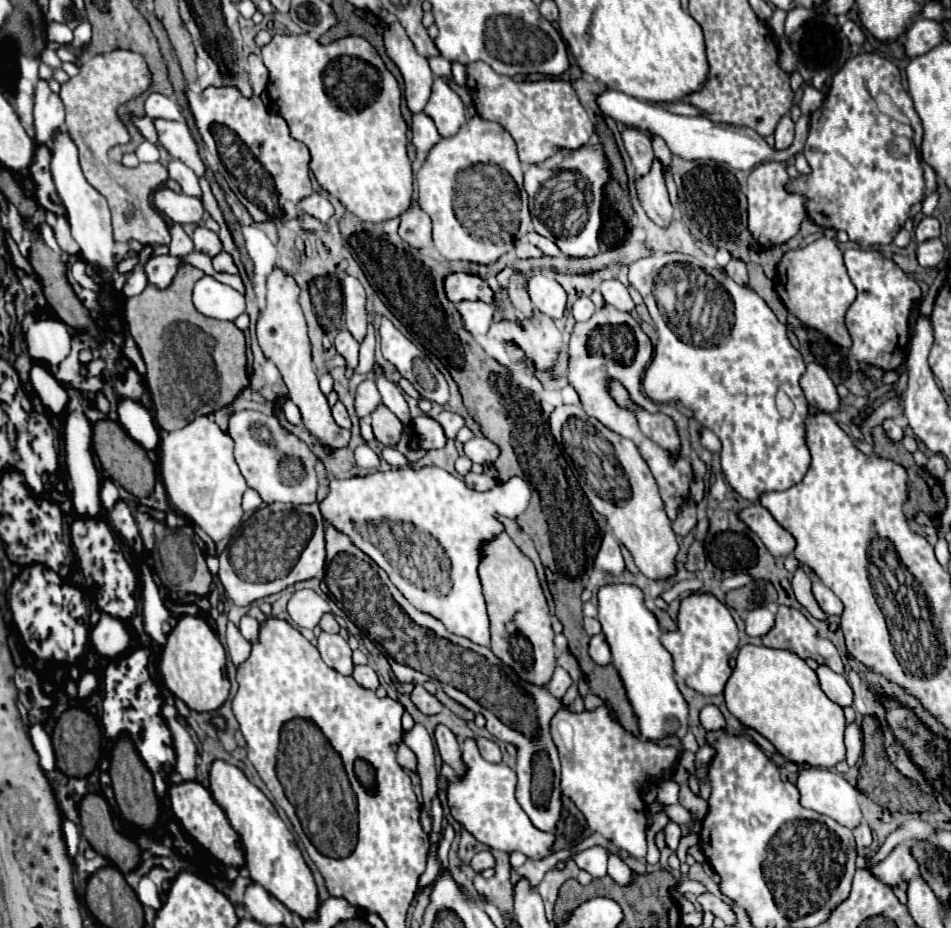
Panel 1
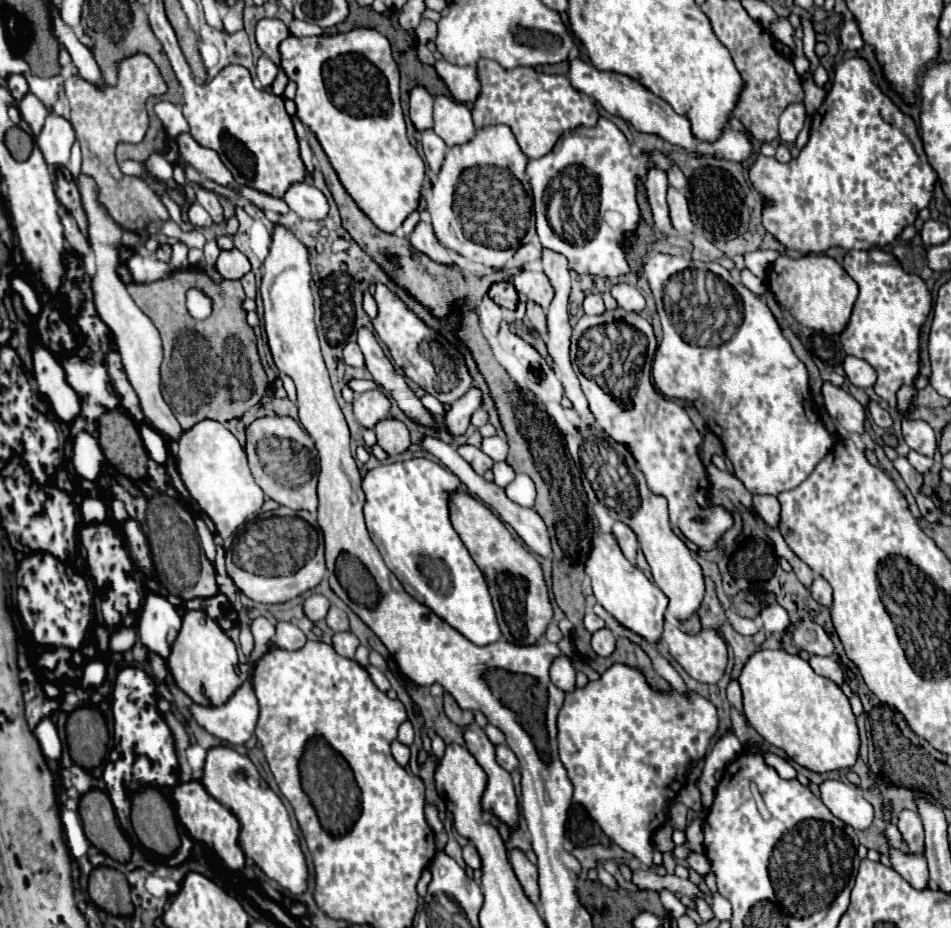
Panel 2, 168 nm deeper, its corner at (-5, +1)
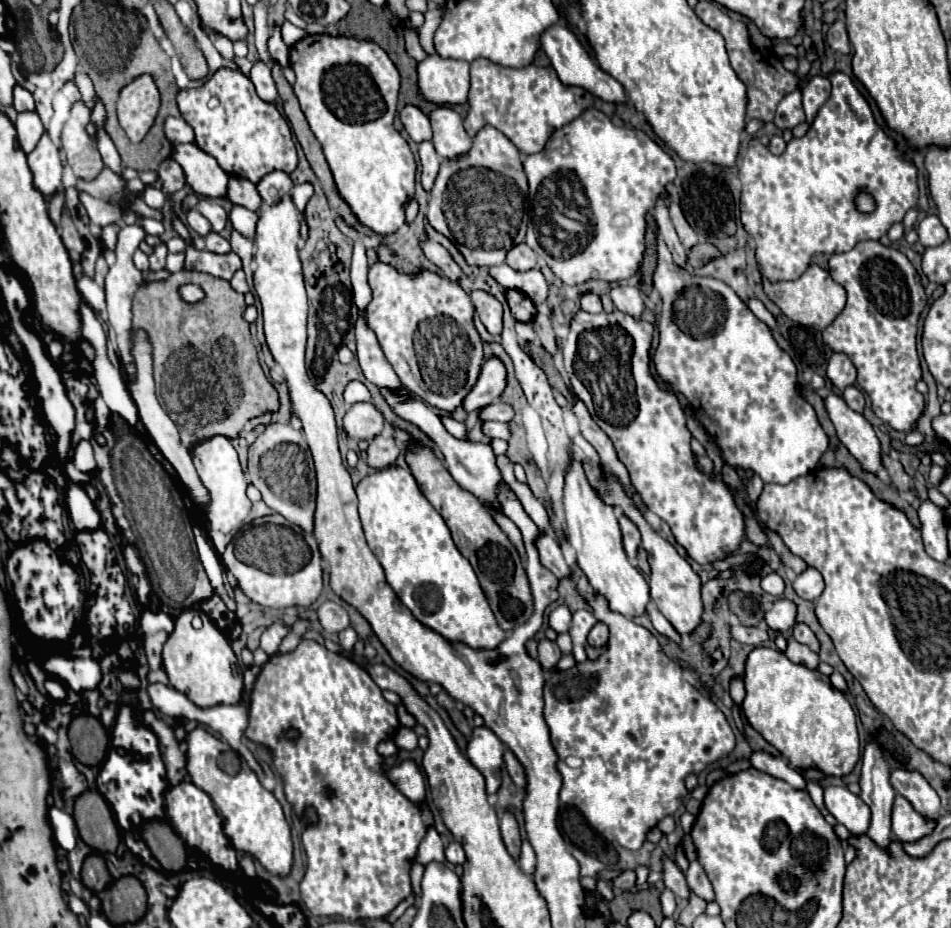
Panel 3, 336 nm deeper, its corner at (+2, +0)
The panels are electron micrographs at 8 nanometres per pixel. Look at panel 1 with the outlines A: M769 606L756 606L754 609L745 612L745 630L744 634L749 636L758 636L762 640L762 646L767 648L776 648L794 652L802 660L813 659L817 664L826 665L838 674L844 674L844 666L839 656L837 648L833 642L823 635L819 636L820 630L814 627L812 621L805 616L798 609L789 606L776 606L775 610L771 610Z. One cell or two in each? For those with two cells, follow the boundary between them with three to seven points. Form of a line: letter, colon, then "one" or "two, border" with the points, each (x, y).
A: two, border (775, 610), (774, 624), (760, 637)

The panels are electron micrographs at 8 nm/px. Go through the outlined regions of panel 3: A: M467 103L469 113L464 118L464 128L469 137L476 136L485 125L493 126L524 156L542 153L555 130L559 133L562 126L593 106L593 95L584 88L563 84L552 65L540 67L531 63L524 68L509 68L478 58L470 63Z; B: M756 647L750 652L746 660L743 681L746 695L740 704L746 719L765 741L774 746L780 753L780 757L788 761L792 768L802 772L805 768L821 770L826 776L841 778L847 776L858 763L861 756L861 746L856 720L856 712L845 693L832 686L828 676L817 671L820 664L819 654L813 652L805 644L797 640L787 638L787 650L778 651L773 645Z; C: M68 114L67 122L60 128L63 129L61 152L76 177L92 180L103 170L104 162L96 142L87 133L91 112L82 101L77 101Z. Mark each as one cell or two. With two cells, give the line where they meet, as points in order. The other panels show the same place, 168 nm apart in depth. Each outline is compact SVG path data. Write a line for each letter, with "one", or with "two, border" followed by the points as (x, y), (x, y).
A: one
B: two, border (784, 652), (794, 663), (800, 663), (809, 668), (816, 669)
C: one

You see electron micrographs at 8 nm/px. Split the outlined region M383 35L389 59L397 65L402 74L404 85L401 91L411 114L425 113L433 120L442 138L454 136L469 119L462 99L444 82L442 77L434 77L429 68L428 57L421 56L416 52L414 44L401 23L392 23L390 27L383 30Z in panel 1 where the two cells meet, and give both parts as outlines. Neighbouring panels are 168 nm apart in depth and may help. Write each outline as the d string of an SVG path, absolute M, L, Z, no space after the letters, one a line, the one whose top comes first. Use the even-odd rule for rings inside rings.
M392 23L390 27L383 30L383 35L389 59L397 65L402 74L404 85L401 91L407 108L413 115L424 113L434 81L428 57L416 52L401 23Z
M434 77L424 113L433 120L442 138L454 136L469 119L462 99L442 77Z

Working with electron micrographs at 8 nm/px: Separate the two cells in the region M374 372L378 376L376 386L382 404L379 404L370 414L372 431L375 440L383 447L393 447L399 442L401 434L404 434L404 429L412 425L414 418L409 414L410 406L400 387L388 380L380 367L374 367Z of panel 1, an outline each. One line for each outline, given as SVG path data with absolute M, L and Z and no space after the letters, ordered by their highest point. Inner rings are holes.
M374 367L374 372L378 376L376 379L376 386L380 392L382 404L387 406L387 408L399 418L400 424L403 424L404 428L410 427L414 418L409 414L410 406L403 396L403 391L398 385L395 385L385 377L380 367Z
M379 404L369 418L375 440L383 447L395 446L399 442L401 434L404 434L405 428L403 424L400 424L399 418L384 404Z

